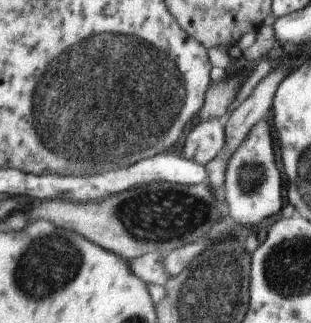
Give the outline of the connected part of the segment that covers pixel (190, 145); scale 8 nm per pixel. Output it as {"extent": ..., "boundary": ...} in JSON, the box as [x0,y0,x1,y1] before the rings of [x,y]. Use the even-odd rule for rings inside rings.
{"extent":[184,118,225,165],"boundary":[[[213,118],[199,122],[184,141],[184,156],[202,165],[220,153],[225,143],[224,120]]]}

